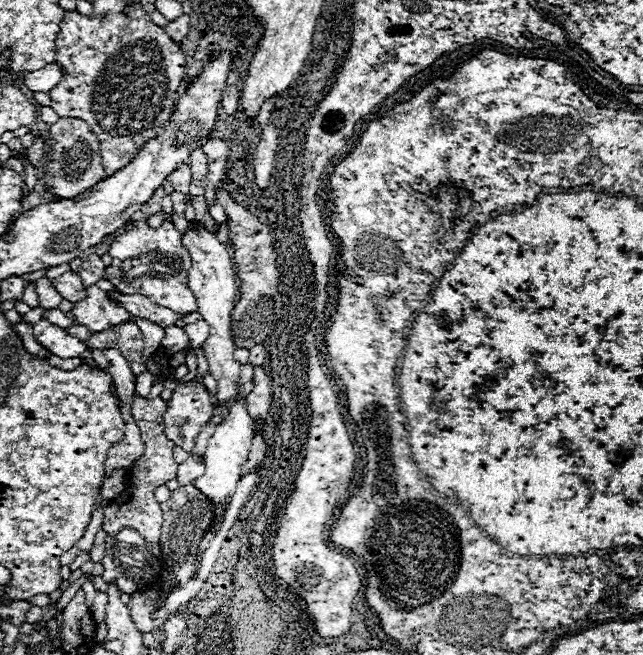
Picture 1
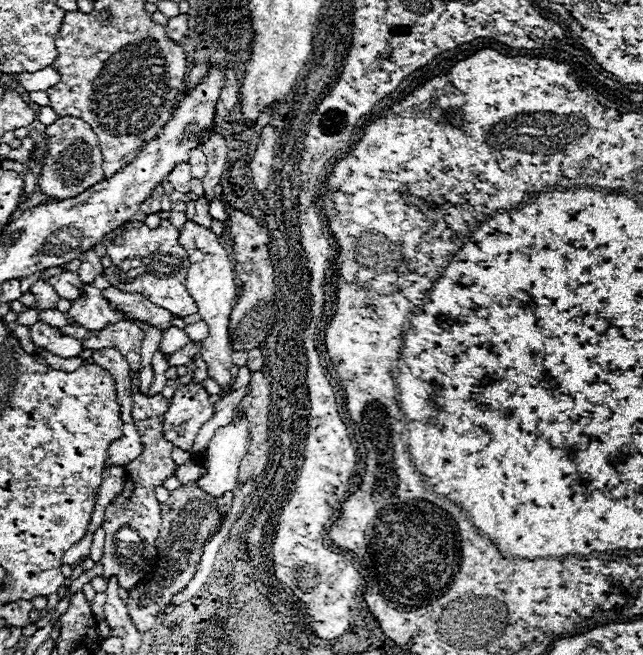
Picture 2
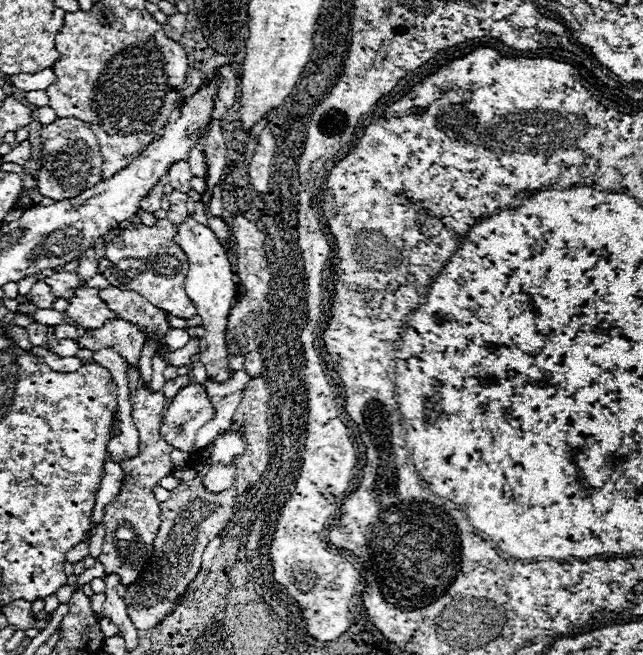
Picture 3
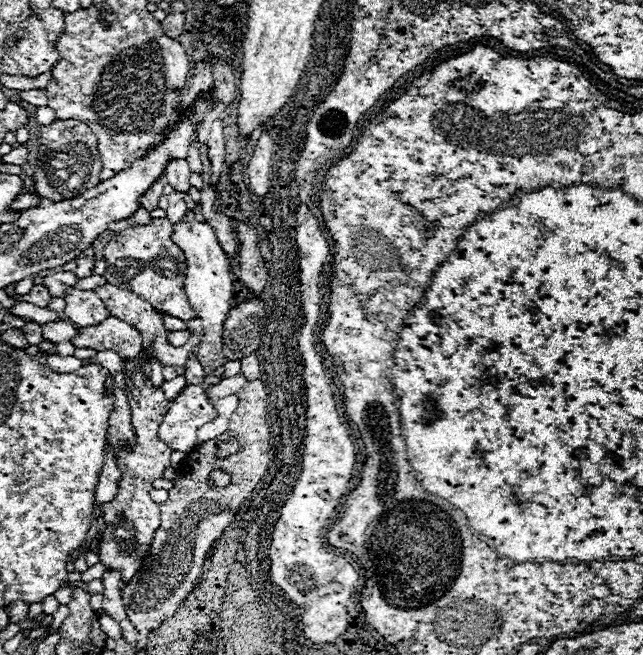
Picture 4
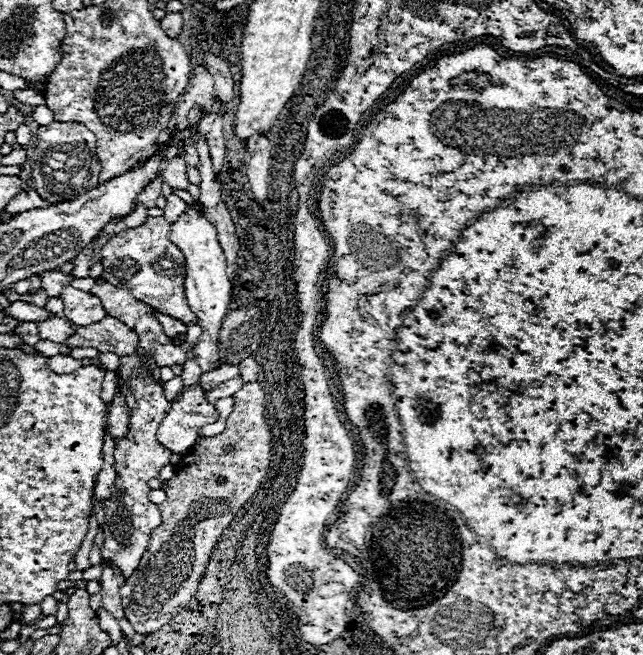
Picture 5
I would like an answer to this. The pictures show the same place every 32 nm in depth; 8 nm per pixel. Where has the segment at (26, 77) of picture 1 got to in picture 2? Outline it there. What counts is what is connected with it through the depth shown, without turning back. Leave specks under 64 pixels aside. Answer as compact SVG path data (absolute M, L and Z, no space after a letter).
M46 66L44 70L38 70L32 74L18 74L20 86L24 86L28 92L38 92L38 90L46 92L48 88L58 84L58 80L60 80L60 74L52 66Z

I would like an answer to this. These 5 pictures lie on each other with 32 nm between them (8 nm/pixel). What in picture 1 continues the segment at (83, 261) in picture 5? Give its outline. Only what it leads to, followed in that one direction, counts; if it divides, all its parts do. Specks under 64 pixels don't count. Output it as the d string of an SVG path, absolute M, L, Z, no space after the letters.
M94 254L94 256L90 256L90 258L84 260L84 264L82 264L82 268L78 270L78 274L80 274L82 282L84 282L86 286L90 286L90 284L96 284L98 280L104 278L104 270L106 270L104 262L100 260L100 256Z

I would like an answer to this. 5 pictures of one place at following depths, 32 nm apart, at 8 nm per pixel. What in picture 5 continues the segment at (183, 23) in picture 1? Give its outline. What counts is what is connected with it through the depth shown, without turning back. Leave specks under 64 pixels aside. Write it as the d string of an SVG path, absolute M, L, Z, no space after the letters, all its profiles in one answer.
M170 12L160 20L162 30L166 32L166 36L180 36L182 32L182 14L180 12Z

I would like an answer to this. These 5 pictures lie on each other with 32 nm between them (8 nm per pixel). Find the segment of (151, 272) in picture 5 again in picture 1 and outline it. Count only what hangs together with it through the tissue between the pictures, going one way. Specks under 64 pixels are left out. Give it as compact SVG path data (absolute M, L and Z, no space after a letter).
M138 220L130 222L128 228L130 230L120 234L108 248L112 264L106 268L106 280L110 280L124 294L142 294L154 304L170 308L172 312L196 312L196 300L188 288L188 270L192 260L174 224L164 222L158 230L154 230L144 220Z

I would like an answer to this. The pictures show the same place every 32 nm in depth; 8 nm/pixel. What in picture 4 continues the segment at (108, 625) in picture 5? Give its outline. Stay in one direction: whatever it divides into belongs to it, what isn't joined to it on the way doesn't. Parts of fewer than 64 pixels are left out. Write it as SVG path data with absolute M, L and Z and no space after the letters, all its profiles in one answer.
M104 612L100 614L100 626L102 626L102 632L106 632L108 638L122 638L118 624L110 616L106 616Z

